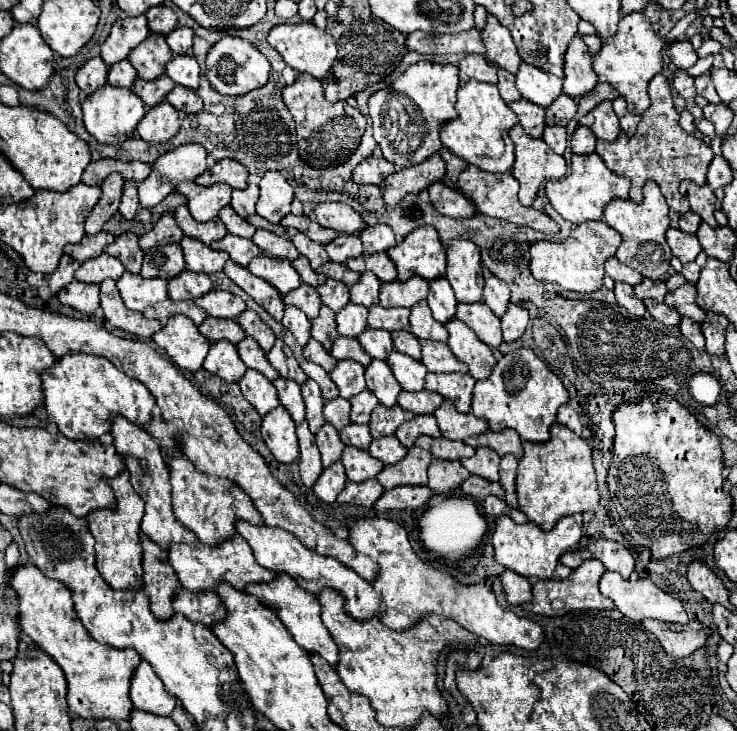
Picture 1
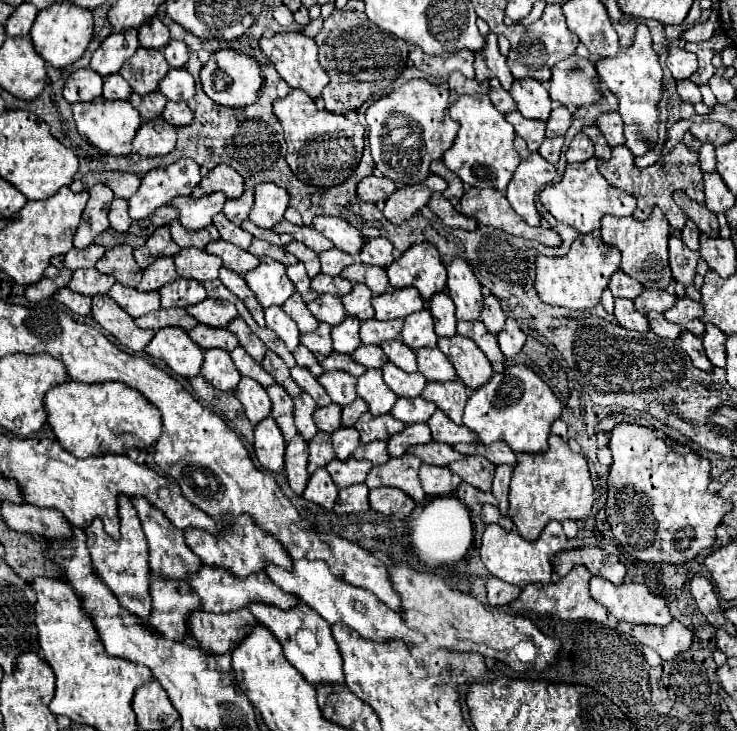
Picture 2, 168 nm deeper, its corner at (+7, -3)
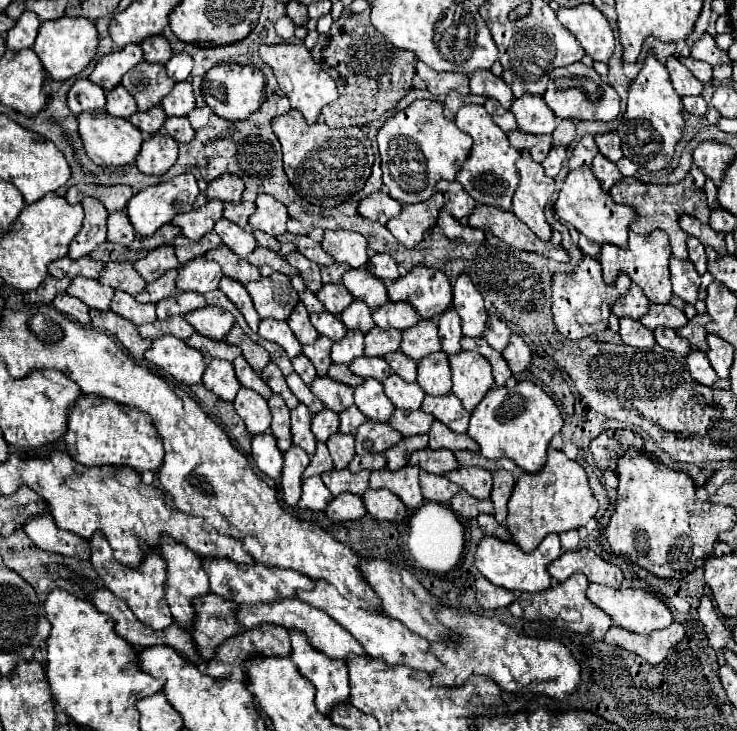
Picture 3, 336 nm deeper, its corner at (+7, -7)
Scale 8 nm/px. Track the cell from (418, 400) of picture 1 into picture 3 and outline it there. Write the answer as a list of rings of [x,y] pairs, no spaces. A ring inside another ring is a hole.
[[[396,409],[388,423],[396,431],[400,431],[402,437],[412,437],[412,435],[428,433],[432,421],[434,421],[434,417],[420,411],[420,409],[418,411],[400,411],[400,409]]]

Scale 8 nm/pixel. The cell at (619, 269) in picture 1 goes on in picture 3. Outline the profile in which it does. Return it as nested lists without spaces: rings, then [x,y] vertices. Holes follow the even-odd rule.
[[[630,287],[628,295],[622,297],[614,307],[612,313],[622,319],[622,317],[630,317],[630,319],[642,319],[650,309],[650,301],[646,299],[646,295],[640,291],[640,287]]]

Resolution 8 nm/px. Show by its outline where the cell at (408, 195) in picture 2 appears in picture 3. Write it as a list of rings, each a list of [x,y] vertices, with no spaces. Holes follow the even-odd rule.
[[[436,191],[432,195],[432,199],[428,199],[428,201],[422,201],[422,203],[416,203],[416,205],[404,205],[400,217],[390,219],[386,227],[398,239],[398,243],[412,249],[436,225],[438,213],[440,213],[440,209],[444,207],[446,201],[448,201],[448,193]]]

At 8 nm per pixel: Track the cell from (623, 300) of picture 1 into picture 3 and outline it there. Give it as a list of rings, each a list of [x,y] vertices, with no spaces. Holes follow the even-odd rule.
[[[620,319],[620,337],[626,345],[632,345],[636,349],[648,351],[654,347],[654,333],[648,331],[640,321],[634,319]]]

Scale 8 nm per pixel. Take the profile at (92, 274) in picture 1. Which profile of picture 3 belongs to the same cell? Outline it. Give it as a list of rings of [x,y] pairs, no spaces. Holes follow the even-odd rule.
[[[76,277],[72,279],[70,287],[66,289],[68,295],[78,297],[80,301],[84,301],[90,309],[100,309],[106,311],[110,307],[114,289],[108,285],[98,283],[96,279],[88,279],[88,277]]]

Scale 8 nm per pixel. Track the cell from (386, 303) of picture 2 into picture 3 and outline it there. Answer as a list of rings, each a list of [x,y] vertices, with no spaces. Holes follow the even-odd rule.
[[[388,301],[386,305],[378,307],[372,311],[372,319],[376,323],[376,327],[380,329],[408,329],[408,327],[414,327],[420,317],[416,317],[416,309],[410,307],[408,303],[392,303]]]

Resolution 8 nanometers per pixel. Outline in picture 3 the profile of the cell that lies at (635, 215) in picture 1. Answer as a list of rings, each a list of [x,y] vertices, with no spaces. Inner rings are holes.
[[[654,231],[648,237],[630,233],[628,239],[628,249],[620,249],[616,245],[602,245],[600,251],[600,265],[604,271],[604,281],[608,285],[612,285],[616,281],[616,277],[620,273],[626,273],[634,285],[638,285],[644,295],[650,299],[650,303],[656,305],[666,305],[672,297],[672,287],[670,287],[670,277],[664,279],[664,273],[668,273],[668,263],[670,263],[670,243],[668,243],[668,235],[664,231]]]

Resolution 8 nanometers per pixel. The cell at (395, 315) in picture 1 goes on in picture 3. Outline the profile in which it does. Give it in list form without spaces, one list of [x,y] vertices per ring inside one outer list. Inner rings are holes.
[[[374,327],[368,335],[366,335],[366,355],[368,357],[384,357],[386,353],[398,351],[400,349],[400,337],[402,331],[398,329],[378,329]]]

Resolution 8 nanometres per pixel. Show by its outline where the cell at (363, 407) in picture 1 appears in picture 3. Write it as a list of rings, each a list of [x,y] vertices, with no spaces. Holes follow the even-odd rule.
[[[352,405],[350,409],[340,413],[340,431],[354,433],[360,427],[360,423],[364,423],[364,421],[366,421],[366,415],[356,405]]]

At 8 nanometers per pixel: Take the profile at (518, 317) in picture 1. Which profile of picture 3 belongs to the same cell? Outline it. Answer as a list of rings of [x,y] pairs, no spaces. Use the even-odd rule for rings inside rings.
[[[520,335],[510,337],[510,343],[502,351],[502,357],[506,359],[506,363],[508,363],[508,367],[514,375],[526,371],[528,365],[530,365],[530,359],[532,359],[530,357],[530,347],[524,343],[524,339]]]

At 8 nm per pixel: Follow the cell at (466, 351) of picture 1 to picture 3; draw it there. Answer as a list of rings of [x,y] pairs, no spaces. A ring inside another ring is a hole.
[[[460,351],[450,355],[452,367],[452,393],[462,401],[466,411],[474,411],[482,397],[494,387],[492,369],[488,361],[478,353]]]

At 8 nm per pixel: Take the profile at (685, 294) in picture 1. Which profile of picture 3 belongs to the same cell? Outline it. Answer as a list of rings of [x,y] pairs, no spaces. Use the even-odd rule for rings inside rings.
[[[696,315],[692,321],[688,321],[686,327],[678,329],[676,333],[684,339],[690,341],[690,345],[698,351],[708,351],[708,343],[706,343],[706,323],[710,323],[712,319],[708,319],[708,315]]]

